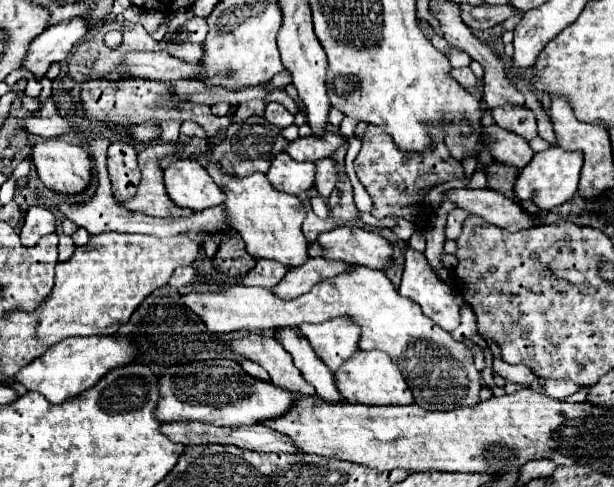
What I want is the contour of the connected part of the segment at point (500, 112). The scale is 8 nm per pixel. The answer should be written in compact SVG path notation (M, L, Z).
M505 104L505 106L493 108L491 114L493 114L497 126L523 136L525 140L531 140L537 136L537 118L535 118L533 110L529 110L525 104L521 104L521 106Z

